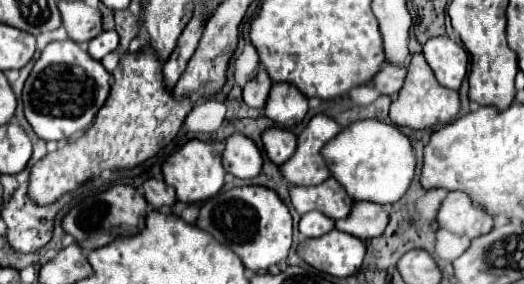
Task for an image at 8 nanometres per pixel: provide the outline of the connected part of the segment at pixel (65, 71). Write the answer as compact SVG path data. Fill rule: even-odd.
M51 41L41 57L35 61L33 71L23 89L25 117L37 137L45 141L69 139L77 131L85 131L97 111L103 107L111 89L111 75L105 71L101 61L95 61L81 49L79 43Z

